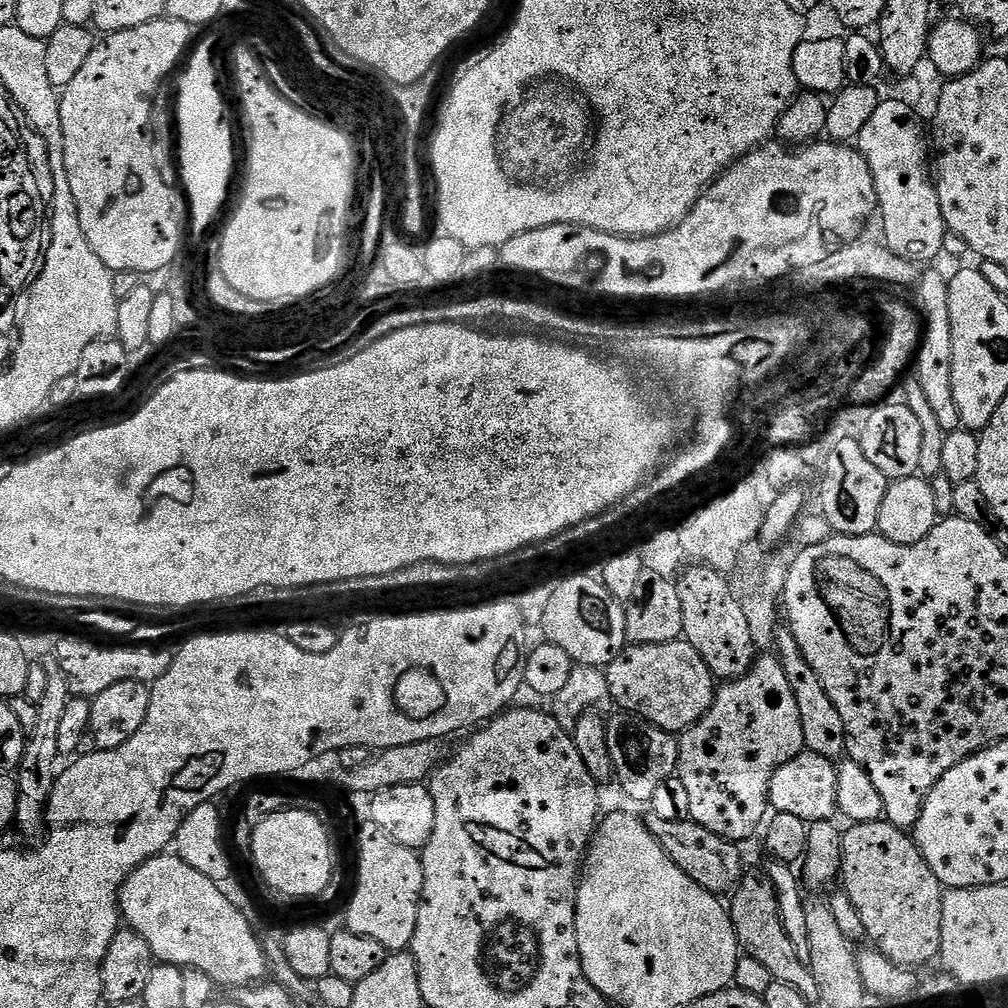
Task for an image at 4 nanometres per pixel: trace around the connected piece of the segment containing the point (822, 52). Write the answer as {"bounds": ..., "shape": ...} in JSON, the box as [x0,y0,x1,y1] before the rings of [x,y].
{"bounds":[794,38,882,143],"shape":[[[838,38],[818,41],[805,39],[801,42],[798,50],[794,50],[794,74],[796,75],[797,85],[810,92],[829,94],[828,92],[836,92],[842,86],[845,88],[839,92],[835,99],[831,99],[825,128],[827,135],[833,141],[839,143],[855,141],[859,132],[882,101],[881,95],[877,94],[876,91],[878,90],[873,85],[845,85],[848,78],[846,74],[846,46],[844,40]]]}

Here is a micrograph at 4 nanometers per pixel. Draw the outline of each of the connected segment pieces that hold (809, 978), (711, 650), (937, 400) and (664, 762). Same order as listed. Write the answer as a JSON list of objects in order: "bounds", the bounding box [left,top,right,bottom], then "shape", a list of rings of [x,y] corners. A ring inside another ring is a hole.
[{"bounds":[730,874,819,1006],"shape":[[[765,874],[748,875],[741,875],[739,884],[736,885],[730,896],[732,899],[732,904],[730,900],[732,925],[743,951],[758,962],[762,962],[762,966],[766,966],[766,970],[770,970],[775,983],[785,984],[793,990],[798,990],[798,994],[802,994],[802,998],[806,998],[806,1002],[810,1006],[819,1005],[818,982],[814,982],[811,968],[798,958],[794,944],[790,942],[786,930],[783,929],[778,898],[770,877]]]},{"bounds":[676,563,758,681],"shape":[[[693,563],[676,580],[678,598],[682,598],[682,626],[688,644],[702,654],[702,662],[717,681],[737,680],[748,674],[758,659],[758,646],[750,635],[746,614],[742,614],[740,596],[732,589],[725,573],[709,564]]]},{"bounds":[914,272,961,434],"shape":[[[928,272],[925,276],[923,273],[914,288],[915,303],[922,313],[923,321],[923,339],[915,355],[914,376],[919,380],[926,399],[946,434],[961,431],[958,406],[954,402],[954,334],[950,331],[948,281],[949,277],[940,272]]]},{"bounds":[606,711,680,805],"shape":[[[621,711],[619,715],[607,721],[608,729],[606,730],[606,742],[610,742],[610,758],[614,758],[614,770],[616,771],[614,780],[615,783],[620,783],[621,790],[630,799],[647,805],[654,798],[658,786],[662,786],[666,778],[677,775],[676,767],[680,761],[680,746],[673,733],[654,726],[654,722],[650,722],[644,716],[633,716],[631,712],[626,711]]]}]

